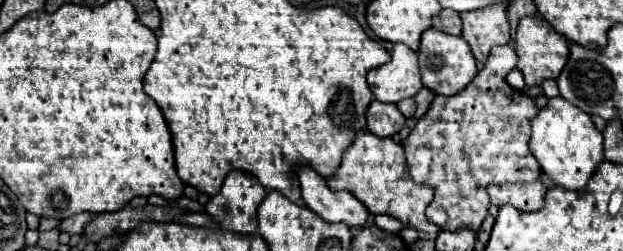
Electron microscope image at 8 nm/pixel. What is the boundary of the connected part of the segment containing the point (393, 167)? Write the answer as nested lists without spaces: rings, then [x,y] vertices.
[[[360,129],[356,133],[354,143],[344,151],[342,163],[340,163],[336,175],[326,179],[326,183],[330,185],[330,189],[350,191],[358,201],[362,201],[366,205],[366,209],[372,215],[378,215],[378,213],[392,215],[392,217],[408,223],[408,227],[414,227],[424,233],[440,231],[426,217],[426,207],[432,201],[434,189],[430,189],[426,185],[416,185],[408,179],[402,145],[396,143],[392,137],[376,137],[374,133]]]

